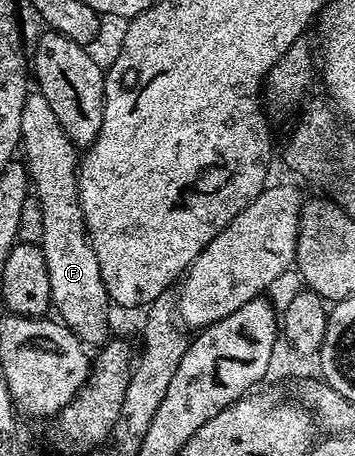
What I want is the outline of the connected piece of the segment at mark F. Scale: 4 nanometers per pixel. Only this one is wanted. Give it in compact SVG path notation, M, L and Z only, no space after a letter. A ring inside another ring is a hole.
M38 92L29 93L23 104L20 149L23 154L25 150L23 161L25 169L29 171L35 202L37 198L41 205L39 245L47 260L47 272L53 293L52 305L61 313L58 314L60 321L64 322L82 343L101 346L109 338L108 310L111 303L81 211L77 187L79 150L63 130L63 125L59 124L59 119L47 104L47 100Z

